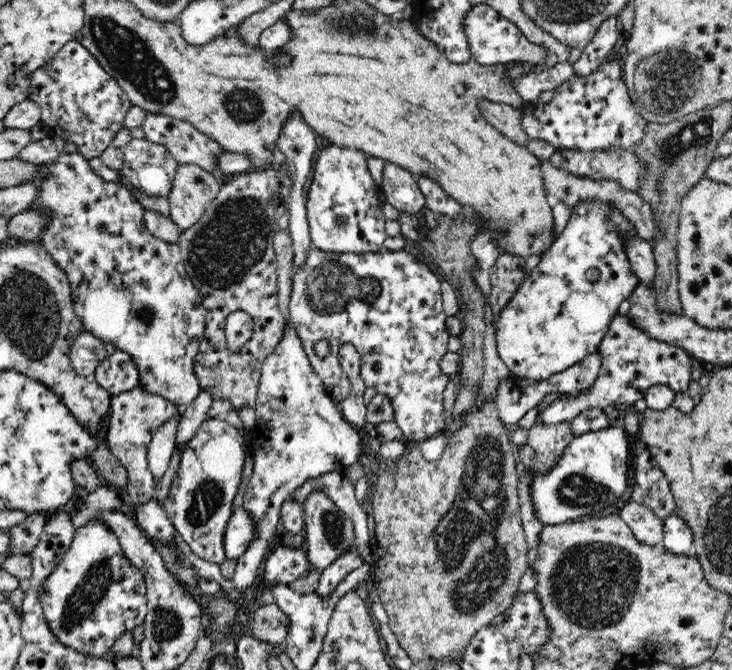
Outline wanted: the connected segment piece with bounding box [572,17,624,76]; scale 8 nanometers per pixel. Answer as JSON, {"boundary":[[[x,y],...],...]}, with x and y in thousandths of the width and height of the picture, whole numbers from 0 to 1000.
{"boundary":[[[846,27],[828,30],[816,45],[814,54],[795,72],[795,81],[781,94],[783,110],[786,113],[803,113],[814,107],[836,81],[836,73],[842,72],[844,60],[852,54],[848,48]]]}

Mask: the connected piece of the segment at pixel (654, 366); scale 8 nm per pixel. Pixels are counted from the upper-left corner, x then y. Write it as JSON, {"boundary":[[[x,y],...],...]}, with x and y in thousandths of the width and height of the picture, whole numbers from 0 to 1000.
{"boundary":[[[846,467],[833,481],[828,501],[817,521],[825,530],[825,537],[822,537],[822,551],[814,570],[803,579],[802,587],[791,593],[755,599],[736,616],[742,634],[781,628],[788,618],[802,609],[824,610],[831,603],[844,600],[865,603],[867,597],[878,596],[891,575],[910,575],[921,581],[921,585],[939,584],[943,576],[948,540],[940,531],[940,524],[923,513],[888,504]]]}

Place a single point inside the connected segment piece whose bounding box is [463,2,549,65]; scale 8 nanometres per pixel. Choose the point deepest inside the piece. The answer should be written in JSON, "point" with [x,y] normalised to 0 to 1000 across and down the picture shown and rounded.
{"point":[673,60]}

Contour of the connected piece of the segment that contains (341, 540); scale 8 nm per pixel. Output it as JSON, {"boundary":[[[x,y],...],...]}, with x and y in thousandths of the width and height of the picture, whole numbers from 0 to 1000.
{"boundary":[[[443,734],[426,737],[417,746],[414,755],[417,760],[415,776],[419,803],[415,812],[428,849],[443,852],[454,845],[460,833],[470,830],[473,824],[488,821],[481,776],[454,752]]]}

